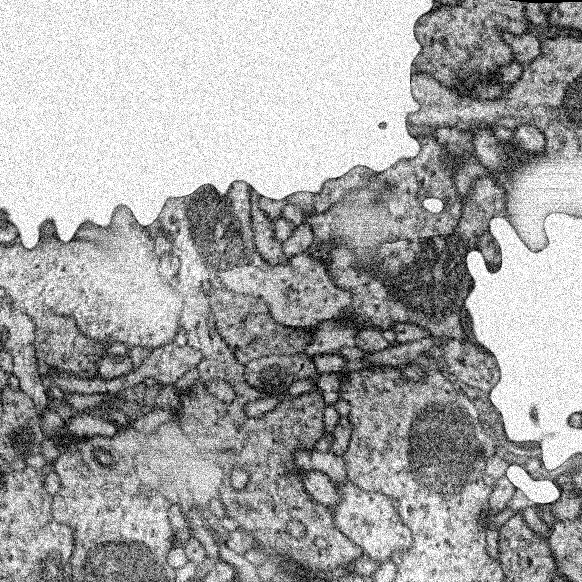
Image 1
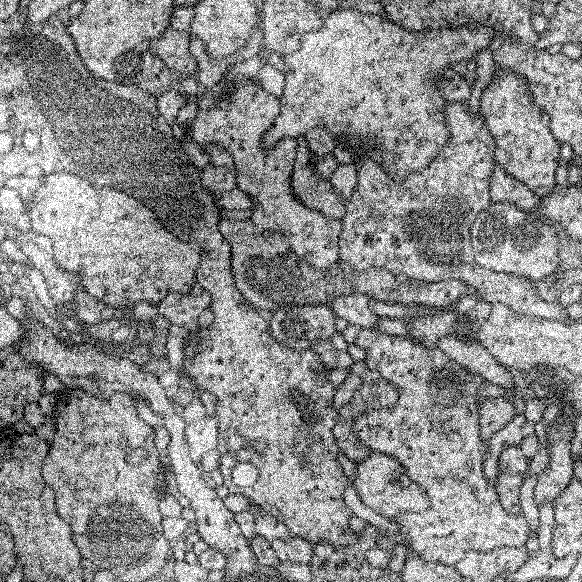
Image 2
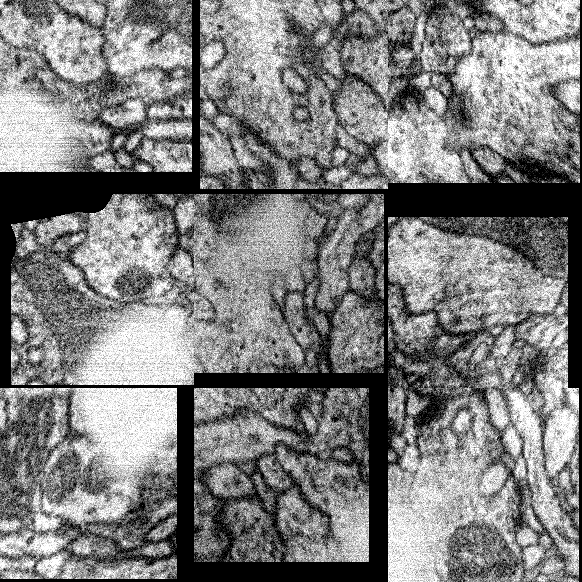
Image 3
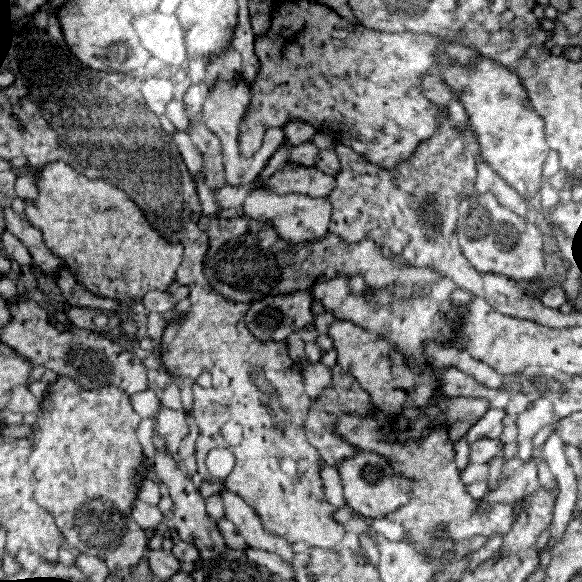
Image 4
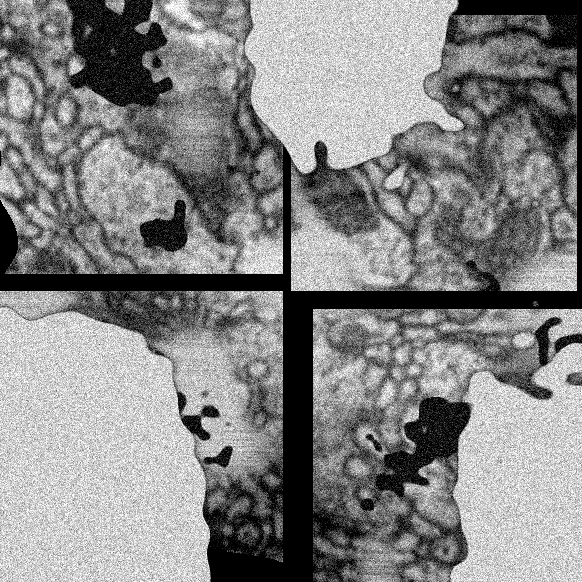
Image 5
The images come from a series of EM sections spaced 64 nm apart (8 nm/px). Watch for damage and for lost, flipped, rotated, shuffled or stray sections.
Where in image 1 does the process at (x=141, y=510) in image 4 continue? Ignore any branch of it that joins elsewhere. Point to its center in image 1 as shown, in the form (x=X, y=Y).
(x=187, y=574)

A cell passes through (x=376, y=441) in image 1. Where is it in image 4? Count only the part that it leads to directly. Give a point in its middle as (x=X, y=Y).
(x=437, y=497)

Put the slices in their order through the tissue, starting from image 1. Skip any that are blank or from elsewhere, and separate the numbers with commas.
1, 5, 3, 2, 4

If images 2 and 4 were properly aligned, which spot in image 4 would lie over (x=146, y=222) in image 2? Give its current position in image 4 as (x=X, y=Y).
(x=134, y=216)

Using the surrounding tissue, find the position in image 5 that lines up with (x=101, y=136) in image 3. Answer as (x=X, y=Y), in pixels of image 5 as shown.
(x=391, y=332)

